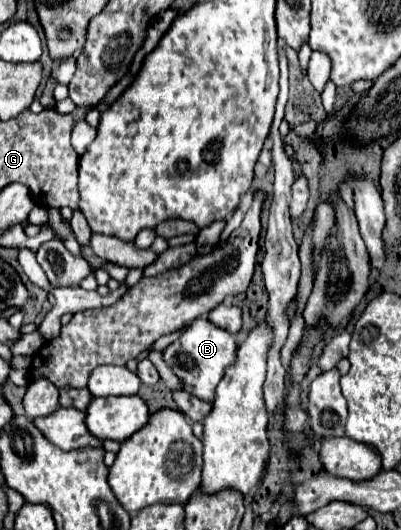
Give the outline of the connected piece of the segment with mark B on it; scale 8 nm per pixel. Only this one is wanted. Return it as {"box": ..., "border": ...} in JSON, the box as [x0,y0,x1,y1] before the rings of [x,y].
{"box":[163,317,237,403],"border":[[[199,317],[185,329],[185,333],[175,343],[171,343],[163,351],[163,357],[165,357],[165,363],[173,369],[173,373],[183,381],[185,391],[199,397],[201,401],[213,403],[217,383],[223,379],[225,369],[235,363],[237,343],[231,333],[227,333],[225,329],[217,329],[211,321],[207,321],[205,317]]]}

